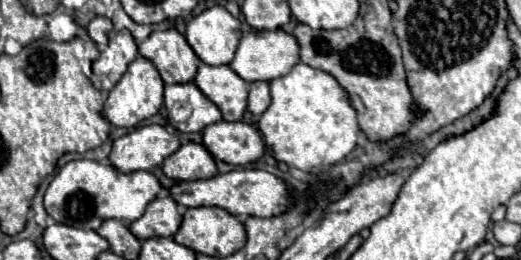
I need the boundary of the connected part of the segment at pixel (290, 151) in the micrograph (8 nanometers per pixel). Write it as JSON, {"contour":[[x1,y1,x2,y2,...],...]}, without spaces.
{"contour":[[298,62,286,76,270,82,270,94,272,104,260,116,258,130,278,162,310,170,322,164,338,164,354,150,360,134,356,110,350,104,348,92,328,72]]}

